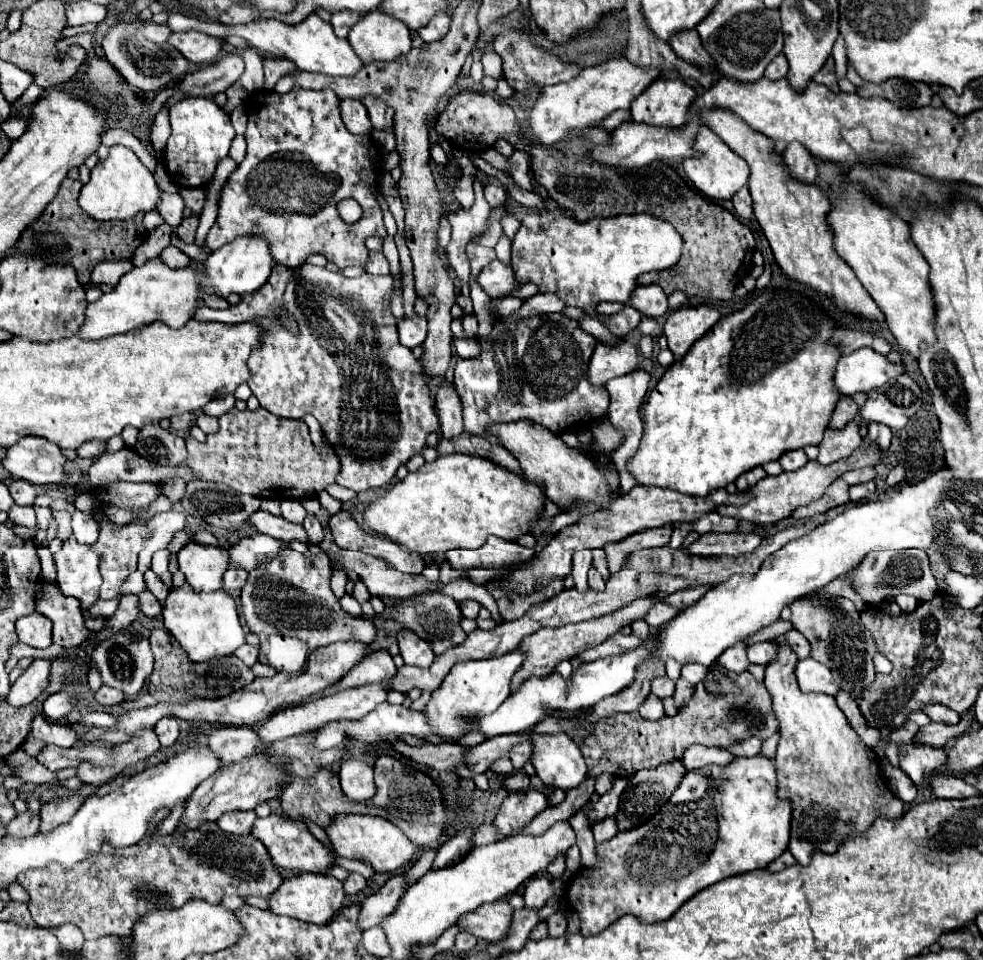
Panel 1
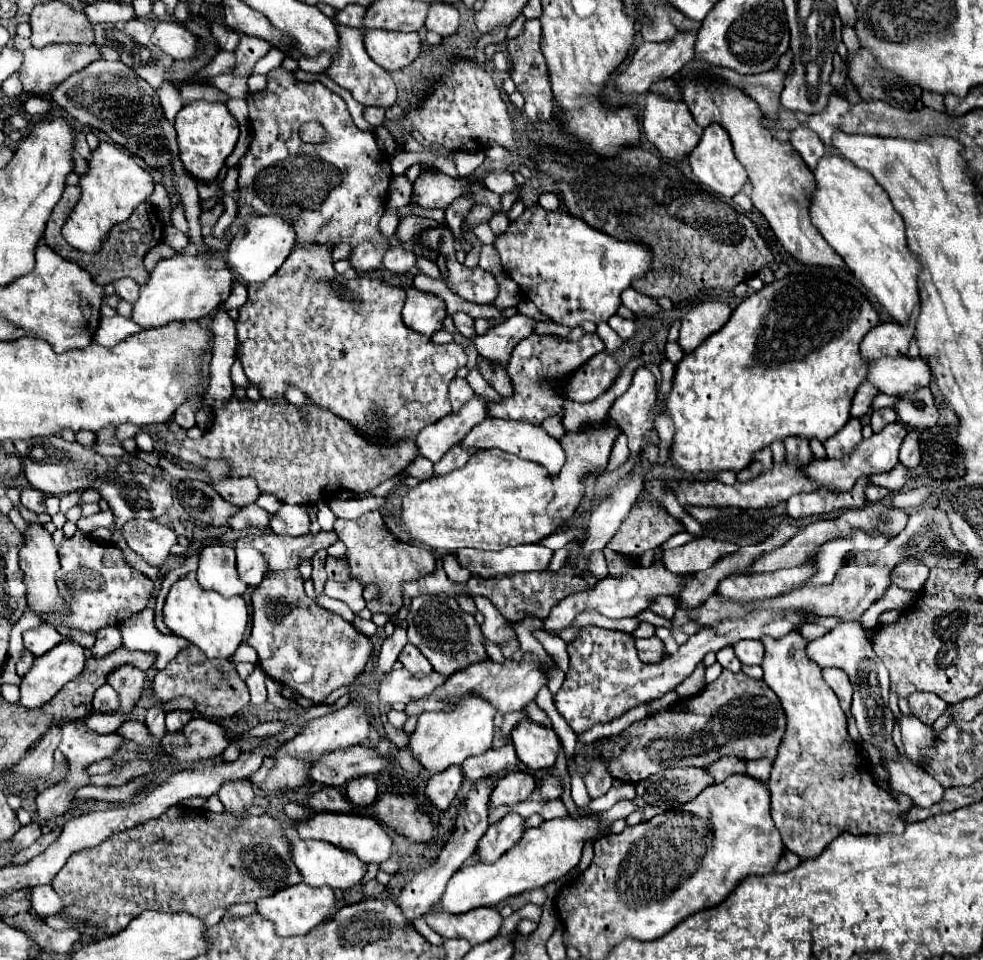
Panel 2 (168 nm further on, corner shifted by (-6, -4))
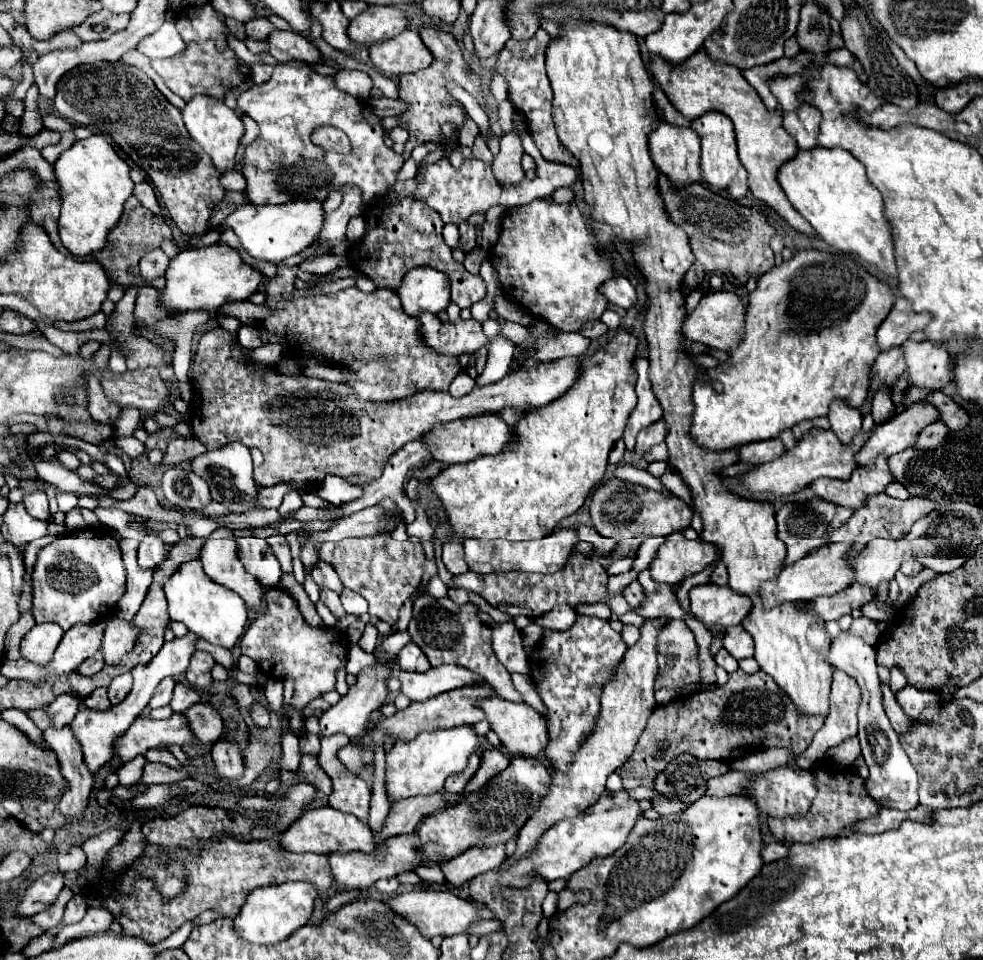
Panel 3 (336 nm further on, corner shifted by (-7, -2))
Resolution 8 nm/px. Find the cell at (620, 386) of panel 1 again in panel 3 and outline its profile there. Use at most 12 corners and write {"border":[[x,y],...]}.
{"border":[[634,360],[638,404],[624,430],[632,452],[642,428],[662,418],[662,408],[652,392],[648,360]]}

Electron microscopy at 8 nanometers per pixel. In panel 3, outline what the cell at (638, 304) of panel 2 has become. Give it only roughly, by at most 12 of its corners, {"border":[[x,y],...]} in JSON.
{"border":[[626,276],[600,286],[608,302],[620,308],[636,304],[634,286]]}

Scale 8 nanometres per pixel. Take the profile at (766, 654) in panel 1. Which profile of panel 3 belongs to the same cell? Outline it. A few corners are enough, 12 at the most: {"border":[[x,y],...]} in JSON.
{"border":[[742,626],[726,630],[724,648],[736,658],[754,656],[754,640]]}

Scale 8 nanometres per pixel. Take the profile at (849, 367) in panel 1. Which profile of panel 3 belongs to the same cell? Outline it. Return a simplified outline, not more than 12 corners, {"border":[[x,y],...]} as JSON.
{"border":[[906,340],[908,384],[942,390],[954,380],[946,348]]}

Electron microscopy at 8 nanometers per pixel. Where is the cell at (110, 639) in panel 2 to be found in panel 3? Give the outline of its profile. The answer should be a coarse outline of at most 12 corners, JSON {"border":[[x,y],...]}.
{"border":[[98,650],[94,656],[80,664],[78,672],[84,676],[104,668],[104,654]]}

